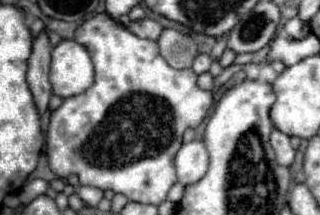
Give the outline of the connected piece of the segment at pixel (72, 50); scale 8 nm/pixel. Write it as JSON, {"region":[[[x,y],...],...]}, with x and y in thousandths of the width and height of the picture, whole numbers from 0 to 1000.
{"region":[[[194,186],[163,233],[156,391],[169,437],[219,456],[275,419],[288,381],[294,381],[294,307],[275,233],[231,186]]]}

